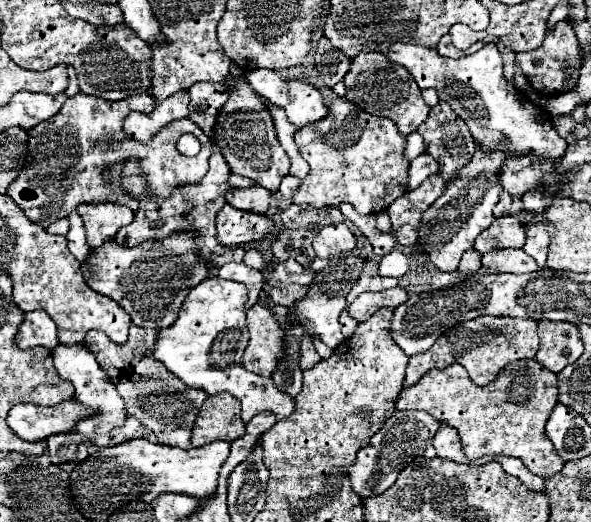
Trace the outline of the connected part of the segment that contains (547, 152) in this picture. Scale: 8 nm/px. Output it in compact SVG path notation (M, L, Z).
M396 41L390 45L386 57L398 65L404 65L420 89L436 89L438 97L466 121L474 141L484 145L486 151L498 149L502 141L508 141L508 157L534 151L540 157L558 159L566 151L568 143L554 131L552 121L544 109L534 107L534 103L524 93L514 89L514 85L504 79L502 57L496 43L486 43L478 53L464 55L460 59L446 59L436 49Z

